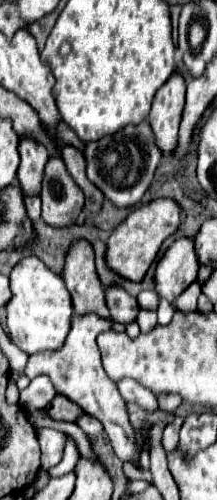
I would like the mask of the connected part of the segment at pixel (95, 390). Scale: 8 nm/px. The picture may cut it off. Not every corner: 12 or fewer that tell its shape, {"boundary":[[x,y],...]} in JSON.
{"boundary":[[73,315],[59,351],[31,355],[59,395],[101,421],[115,455],[139,465],[127,403],[95,343],[113,321]]}

